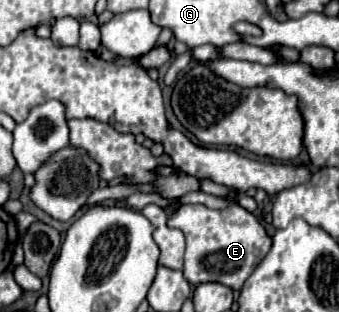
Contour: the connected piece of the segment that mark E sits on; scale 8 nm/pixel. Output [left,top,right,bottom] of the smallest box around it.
[169,205,271,289]

